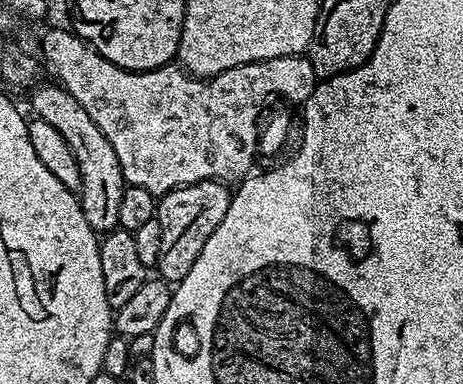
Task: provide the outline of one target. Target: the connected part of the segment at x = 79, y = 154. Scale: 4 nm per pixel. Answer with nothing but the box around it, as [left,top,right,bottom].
[33,84,127,236]

